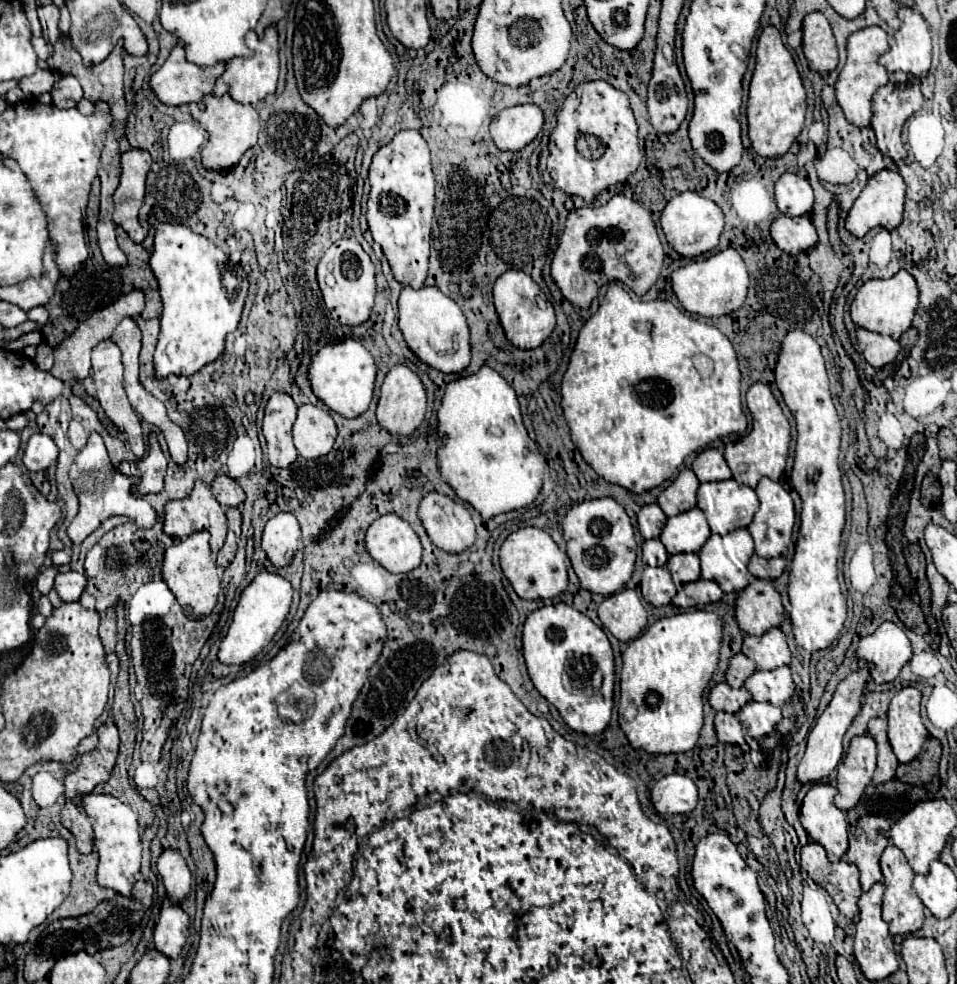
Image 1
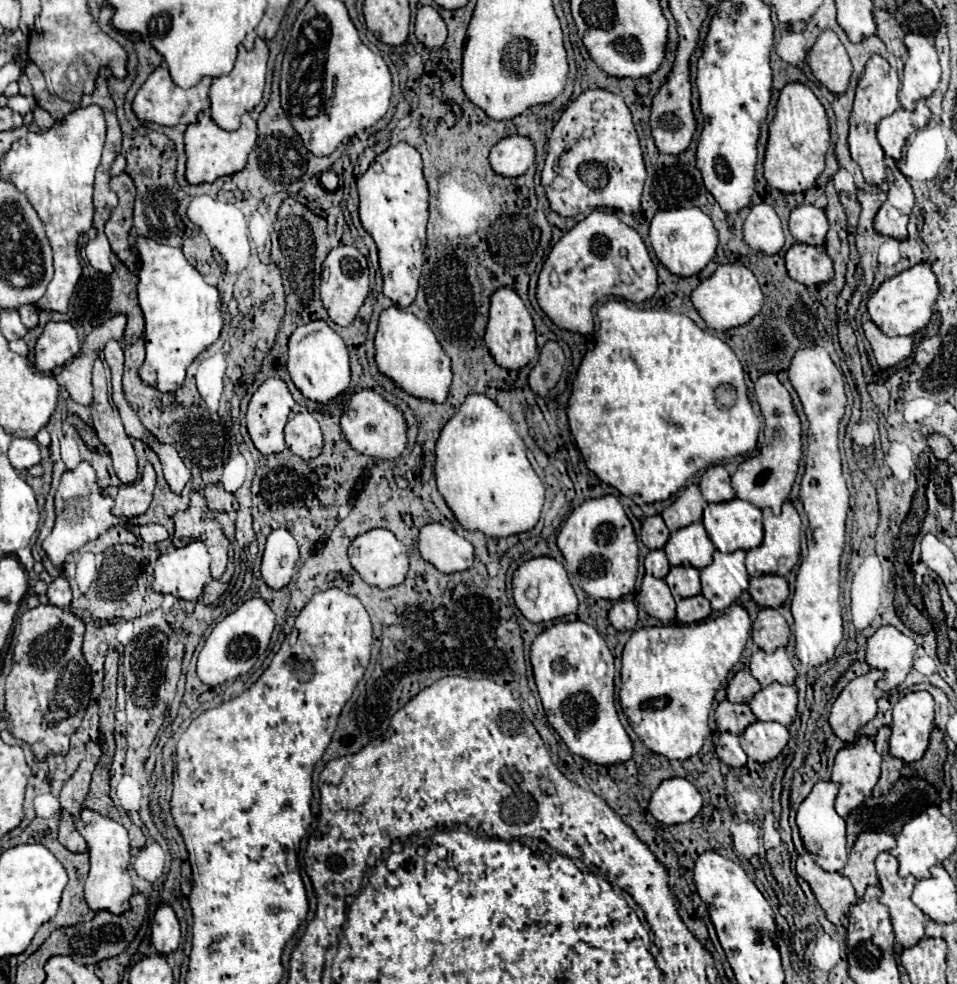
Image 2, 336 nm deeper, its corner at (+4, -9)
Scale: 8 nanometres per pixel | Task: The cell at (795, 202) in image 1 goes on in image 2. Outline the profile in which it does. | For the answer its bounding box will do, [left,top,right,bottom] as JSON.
[788,204,828,246]

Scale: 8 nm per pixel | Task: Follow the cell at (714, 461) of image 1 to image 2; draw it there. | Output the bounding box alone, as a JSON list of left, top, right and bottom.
[700,466,736,502]

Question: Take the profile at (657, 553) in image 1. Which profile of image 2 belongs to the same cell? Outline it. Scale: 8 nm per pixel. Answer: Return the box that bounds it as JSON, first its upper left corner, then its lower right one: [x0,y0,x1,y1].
[644,550,670,578]

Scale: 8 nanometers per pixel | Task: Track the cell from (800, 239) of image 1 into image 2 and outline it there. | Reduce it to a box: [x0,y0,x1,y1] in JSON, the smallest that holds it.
[786,242,834,284]

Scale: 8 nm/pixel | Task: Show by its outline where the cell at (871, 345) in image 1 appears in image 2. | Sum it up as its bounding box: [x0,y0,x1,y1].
[862,318,912,368]

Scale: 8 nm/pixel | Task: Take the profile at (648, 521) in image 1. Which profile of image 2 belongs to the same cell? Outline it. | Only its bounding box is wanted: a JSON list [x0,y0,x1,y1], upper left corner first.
[640,516,670,550]

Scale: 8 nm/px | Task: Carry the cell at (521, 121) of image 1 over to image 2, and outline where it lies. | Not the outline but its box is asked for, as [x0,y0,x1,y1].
[490,136,534,176]

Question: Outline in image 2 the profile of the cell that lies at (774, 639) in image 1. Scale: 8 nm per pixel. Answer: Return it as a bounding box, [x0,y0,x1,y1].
[750,648,796,686]

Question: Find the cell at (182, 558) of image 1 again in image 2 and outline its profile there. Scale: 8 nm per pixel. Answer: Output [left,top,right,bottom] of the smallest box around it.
[152,540,210,600]

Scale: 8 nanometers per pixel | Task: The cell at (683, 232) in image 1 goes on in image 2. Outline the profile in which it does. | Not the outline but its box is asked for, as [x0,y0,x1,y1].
[650,208,718,276]

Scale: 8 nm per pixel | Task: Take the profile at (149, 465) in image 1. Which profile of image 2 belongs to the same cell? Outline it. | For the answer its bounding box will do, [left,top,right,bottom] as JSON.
[112,462,156,518]

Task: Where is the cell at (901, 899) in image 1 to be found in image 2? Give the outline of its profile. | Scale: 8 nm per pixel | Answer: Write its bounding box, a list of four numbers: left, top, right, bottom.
[876,852,926,948]

